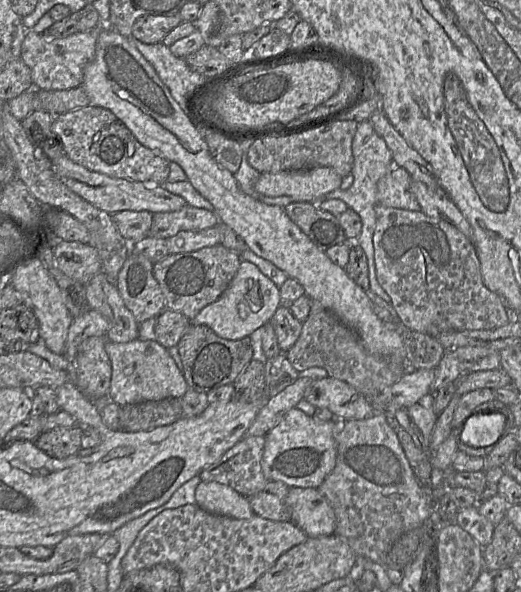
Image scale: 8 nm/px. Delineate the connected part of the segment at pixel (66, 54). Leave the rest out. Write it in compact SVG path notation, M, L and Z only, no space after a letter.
M106 25L64 38L47 39L42 34L27 30L21 47L21 59L31 70L33 86L43 90L68 90L80 86L84 69L95 55L98 36Z

